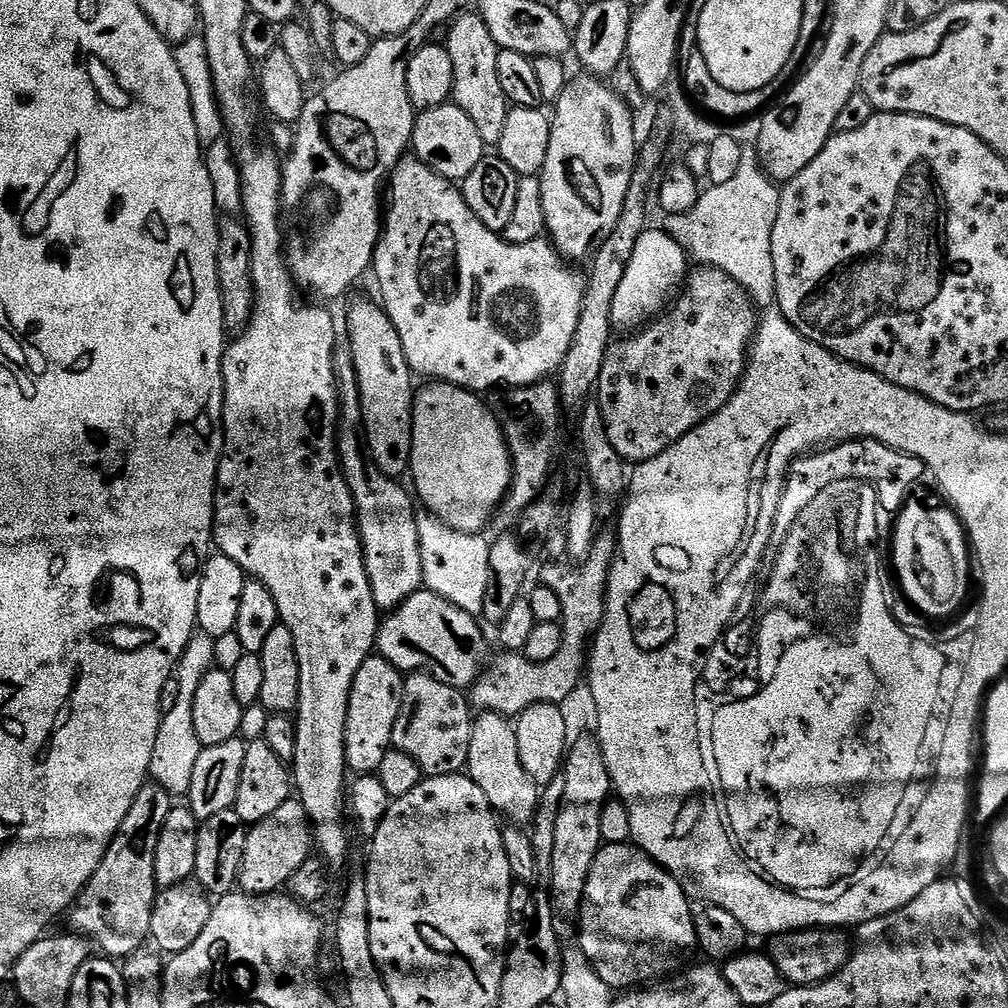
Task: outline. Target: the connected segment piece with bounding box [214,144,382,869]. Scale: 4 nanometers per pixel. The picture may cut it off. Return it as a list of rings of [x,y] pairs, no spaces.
[[[244,144],[238,148],[238,161],[240,167],[241,176],[241,202],[243,204],[242,216],[246,221],[246,227],[252,236],[252,281],[254,282],[254,290],[256,291],[256,305],[252,307],[252,314],[248,318],[248,325],[244,327],[244,331],[239,333],[235,337],[236,340],[227,345],[224,350],[224,361],[222,362],[222,374],[224,375],[224,452],[220,455],[220,468],[216,472],[216,491],[214,493],[214,507],[216,509],[216,522],[214,525],[214,544],[217,548],[219,555],[230,558],[234,562],[238,562],[238,566],[244,569],[245,573],[249,577],[262,582],[262,586],[266,586],[270,590],[270,594],[274,594],[274,606],[278,606],[278,614],[280,615],[280,623],[285,624],[290,630],[290,634],[294,638],[294,650],[296,651],[296,657],[298,658],[298,674],[300,675],[300,693],[296,699],[296,707],[294,709],[294,719],[296,721],[296,727],[298,729],[298,742],[294,746],[294,758],[291,762],[290,771],[292,773],[292,779],[294,781],[294,792],[298,797],[300,805],[306,810],[308,820],[312,823],[312,843],[315,851],[318,853],[321,860],[324,861],[325,865],[329,869],[340,868],[344,864],[344,859],[348,856],[348,832],[344,829],[344,812],[346,816],[346,780],[344,784],[344,775],[349,775],[350,769],[346,762],[346,714],[348,713],[348,703],[350,702],[350,690],[352,689],[352,683],[354,678],[358,674],[358,670],[362,666],[362,662],[367,660],[373,649],[376,648],[376,633],[379,629],[380,622],[382,619],[381,613],[376,607],[374,602],[374,594],[370,590],[370,582],[368,581],[368,575],[366,574],[366,566],[364,565],[364,543],[360,541],[360,529],[356,526],[356,503],[352,497],[352,491],[350,486],[346,482],[344,477],[344,471],[340,469],[340,453],[338,451],[338,421],[340,419],[340,398],[338,395],[338,389],[336,387],[336,367],[334,366],[334,358],[336,357],[336,349],[338,347],[338,341],[336,341],[336,324],[332,321],[332,316],[327,312],[324,307],[319,303],[316,304],[299,304],[296,301],[296,292],[298,293],[298,285],[295,280],[292,279],[292,272],[288,269],[288,262],[284,255],[284,233],[285,229],[282,227],[282,213],[280,210],[280,195],[282,194],[282,178],[284,177],[282,171],[282,160],[279,155],[271,147],[265,146],[265,148],[259,148],[256,144]]]

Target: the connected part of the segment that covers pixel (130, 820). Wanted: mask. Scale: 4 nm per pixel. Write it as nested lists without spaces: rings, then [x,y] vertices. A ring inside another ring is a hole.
[[[145,782],[102,862],[69,909],[71,929],[100,946],[107,957],[122,960],[131,956],[151,935],[150,918],[158,891],[154,870],[158,834],[162,822],[166,822],[166,814],[174,807],[174,800],[168,796],[171,796],[169,789],[155,782]]]

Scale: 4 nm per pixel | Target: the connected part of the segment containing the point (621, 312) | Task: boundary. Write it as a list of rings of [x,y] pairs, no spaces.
[[[645,230],[642,238],[638,238],[638,246],[634,246],[634,254],[630,257],[630,266],[626,266],[626,275],[622,277],[622,282],[618,285],[618,290],[614,294],[613,329],[632,328],[628,330],[639,330],[653,318],[659,317],[669,307],[674,293],[683,285],[690,271],[690,257],[683,246],[679,245],[674,238],[668,236],[663,230],[652,231]]]

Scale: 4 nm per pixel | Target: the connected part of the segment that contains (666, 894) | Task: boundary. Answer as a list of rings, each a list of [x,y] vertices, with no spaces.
[[[635,843],[604,844],[590,866],[590,874],[588,875],[586,890],[584,891],[584,901],[580,907],[578,947],[580,947],[580,949],[586,954],[586,958],[590,958],[594,970],[599,976],[607,979],[609,988],[613,990],[632,990],[637,986],[644,986],[649,982],[659,981],[661,978],[667,977],[669,973],[673,971],[671,968],[679,962],[680,955],[682,955],[683,952],[688,952],[691,948],[695,949],[697,947],[696,931],[694,930],[694,918],[692,917],[692,904],[690,903],[690,899],[686,893],[683,892],[682,886],[675,881],[675,878],[672,877],[666,869],[657,865],[641,848],[637,848]]]

